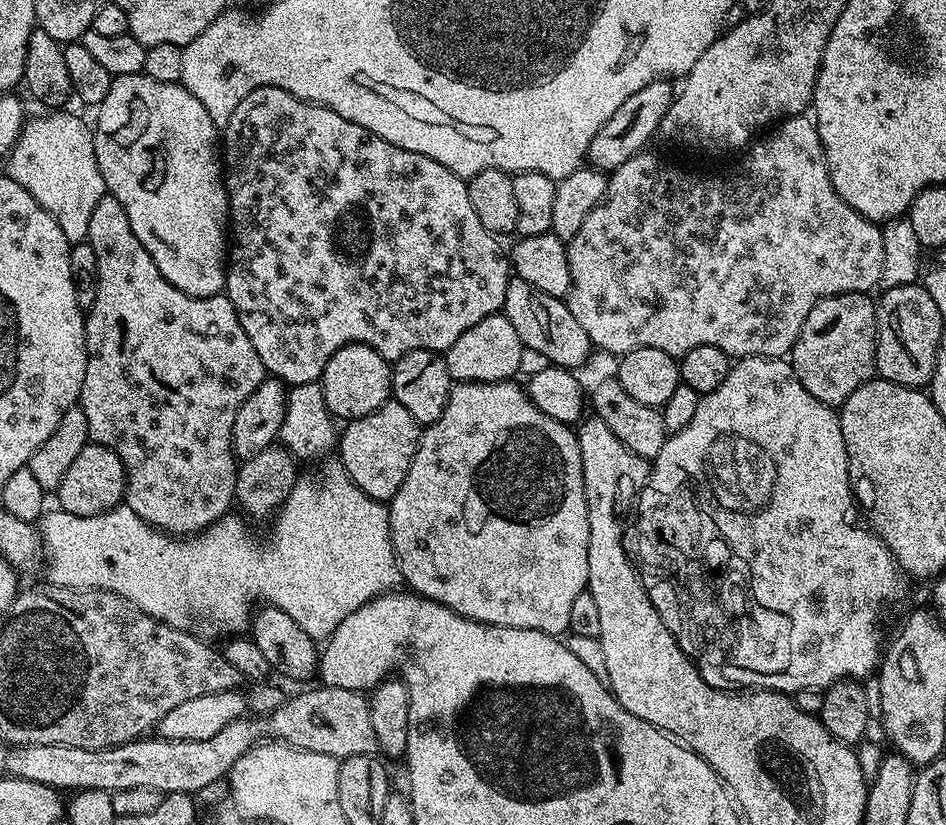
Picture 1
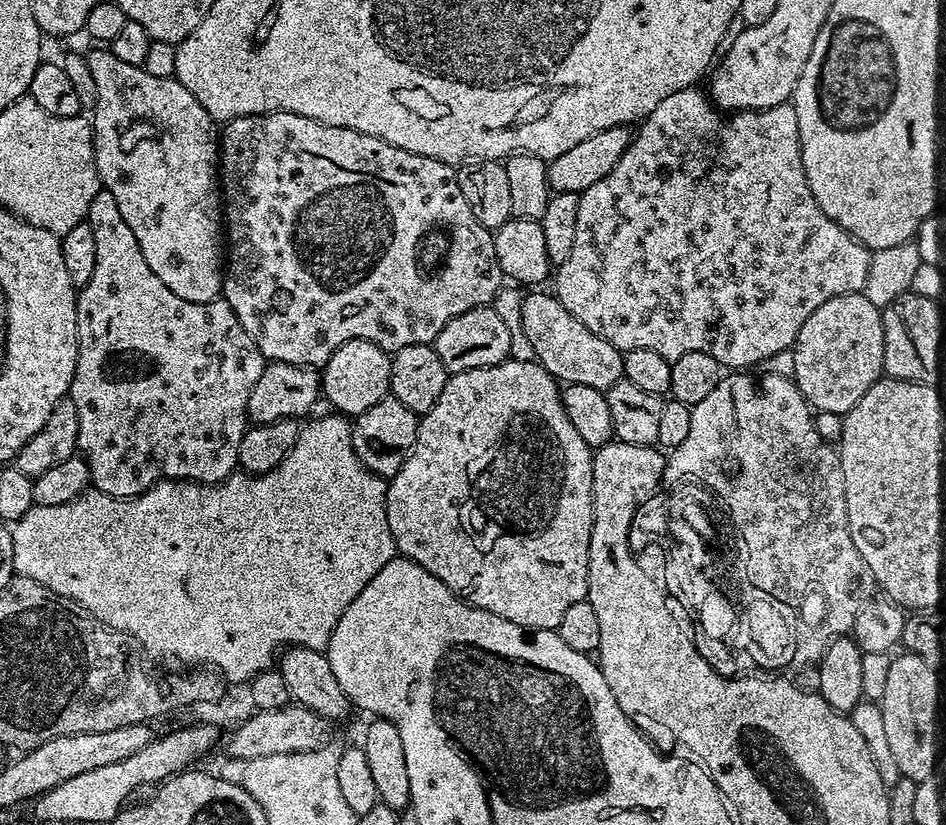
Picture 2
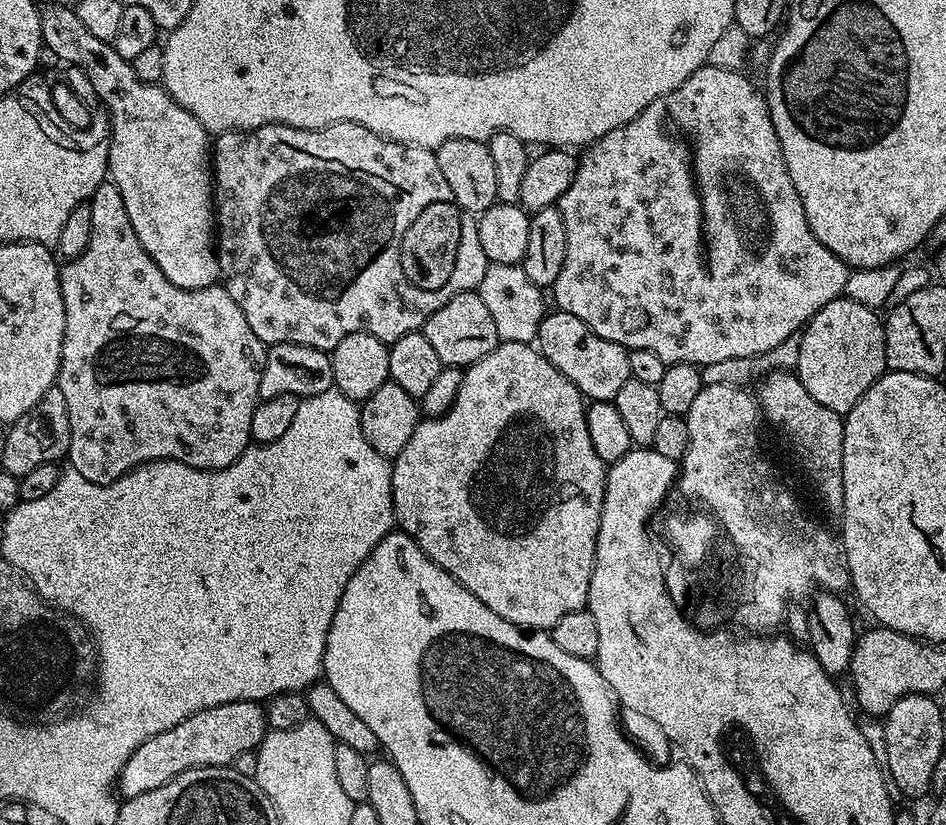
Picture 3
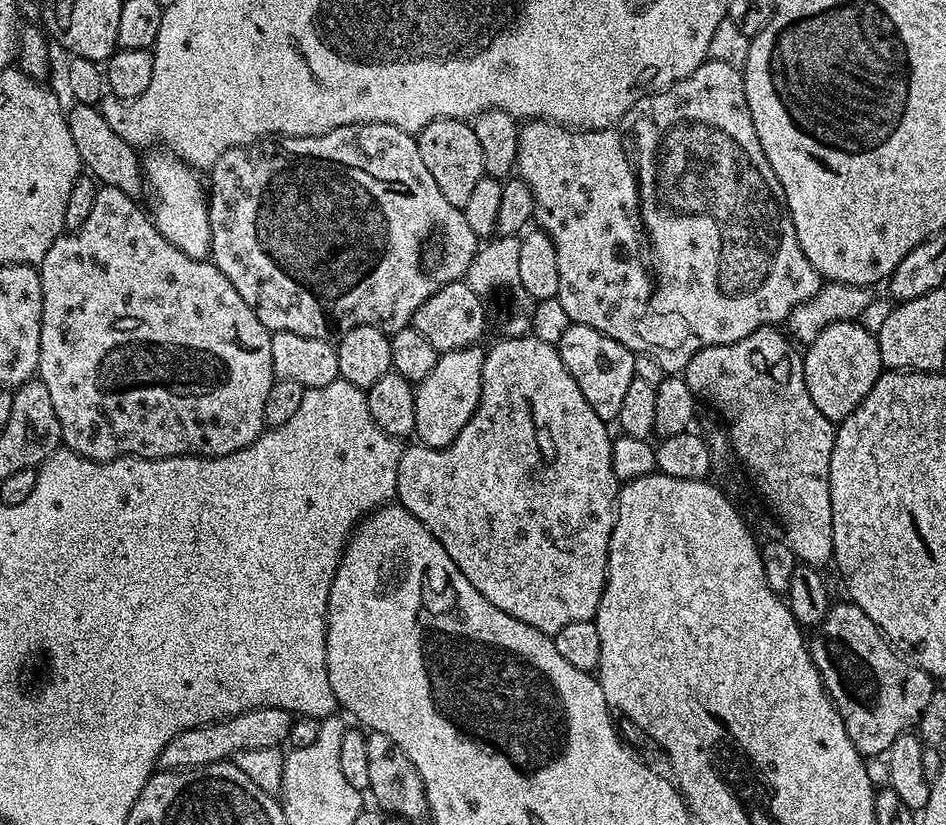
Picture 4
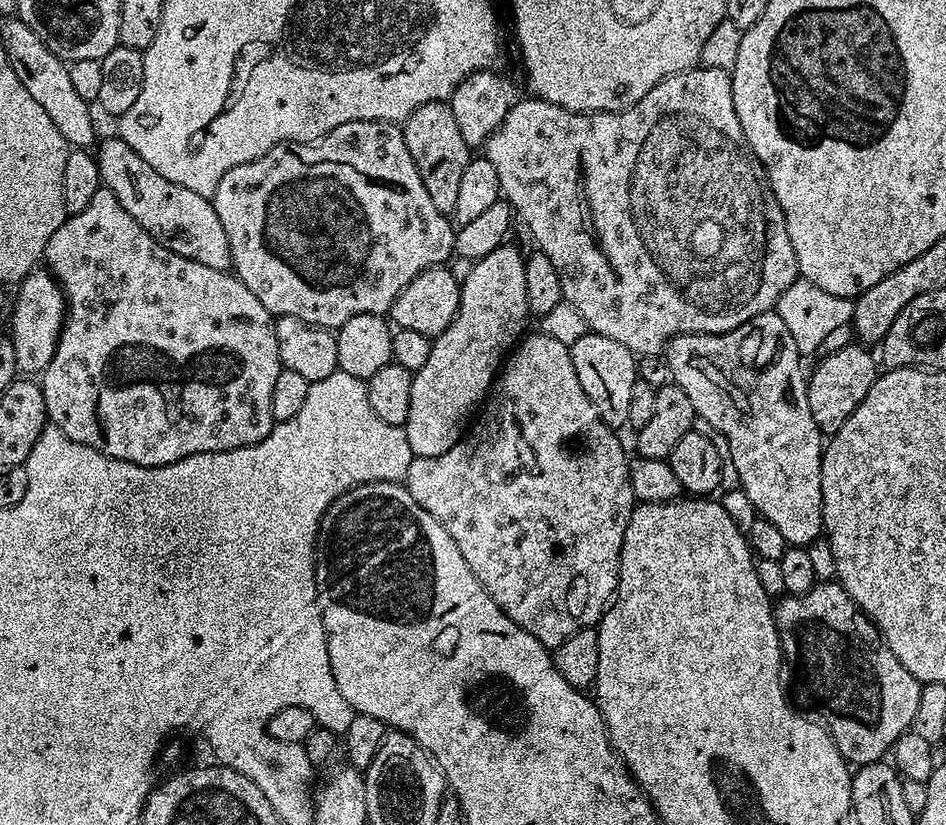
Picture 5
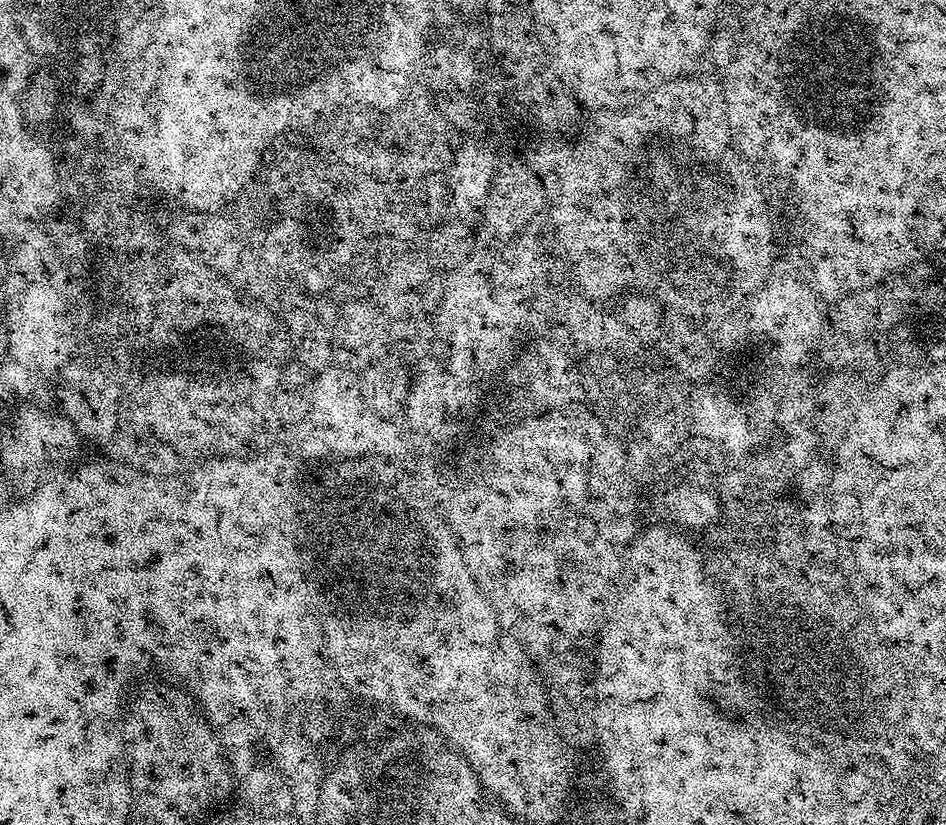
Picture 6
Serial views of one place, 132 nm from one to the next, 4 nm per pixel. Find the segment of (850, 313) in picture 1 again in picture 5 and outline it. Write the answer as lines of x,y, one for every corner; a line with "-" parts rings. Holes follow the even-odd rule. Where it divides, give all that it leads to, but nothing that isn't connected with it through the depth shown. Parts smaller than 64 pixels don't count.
852,343
842,350
834,350
834,354
820,356
820,365
811,369
807,377
808,401
810,402
810,414
814,414
814,422
820,427
825,437
831,438
838,430
842,430
842,422
858,410
858,402
866,398
870,386
874,386
878,375
878,360
872,356
859,343
-
877,364
877,368
876,368

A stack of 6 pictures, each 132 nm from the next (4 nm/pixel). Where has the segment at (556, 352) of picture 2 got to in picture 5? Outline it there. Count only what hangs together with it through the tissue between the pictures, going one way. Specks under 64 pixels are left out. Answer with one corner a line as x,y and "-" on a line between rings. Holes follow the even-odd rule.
591,330
585,332
578,342
570,345
574,370
578,374
578,382
582,382
582,390
586,390
586,398
598,410
602,422
613,430
620,430
628,424
630,414
630,393
634,390
634,382
638,378
638,360
634,353
622,342
614,342
614,338
606,338

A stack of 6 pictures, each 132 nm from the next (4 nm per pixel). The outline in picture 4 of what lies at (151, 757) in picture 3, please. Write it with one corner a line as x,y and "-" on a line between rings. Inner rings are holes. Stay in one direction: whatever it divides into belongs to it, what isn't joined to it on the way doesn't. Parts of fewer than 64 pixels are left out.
252,708
249,712
231,716
229,720
218,720
215,724
191,728
166,742
158,761
159,767
164,770
201,768
207,764
219,764
225,758
235,757
237,752
280,748
287,741
293,719
293,713
281,708

